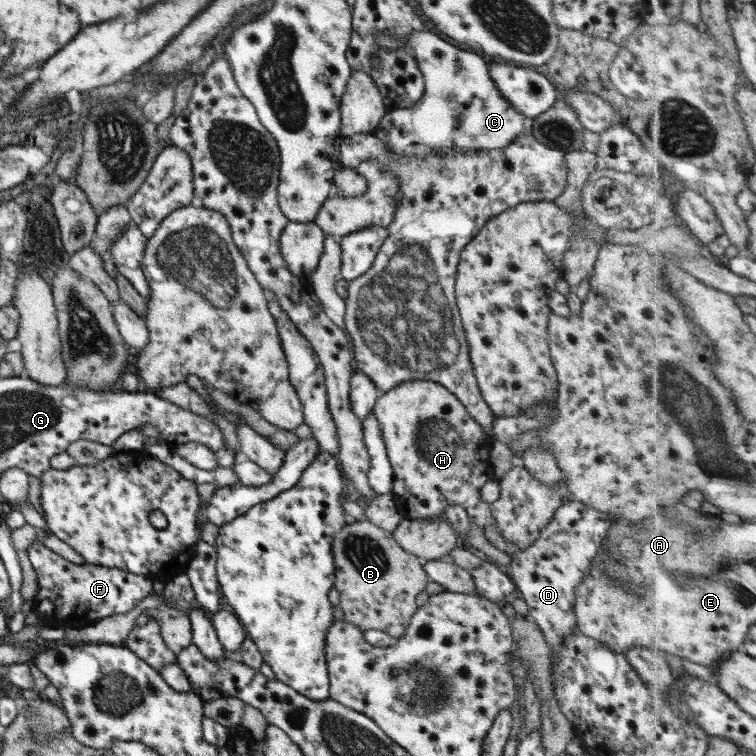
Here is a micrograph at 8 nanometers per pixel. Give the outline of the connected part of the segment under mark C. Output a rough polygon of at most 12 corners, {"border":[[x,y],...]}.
{"border":[[429,31],[425,92],[372,131],[398,158],[531,134],[483,55]]}

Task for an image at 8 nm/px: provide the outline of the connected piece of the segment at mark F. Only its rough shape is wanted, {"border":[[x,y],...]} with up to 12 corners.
{"border":[[42,542],[33,611],[49,628],[126,614],[153,594],[144,576],[75,564]]}

